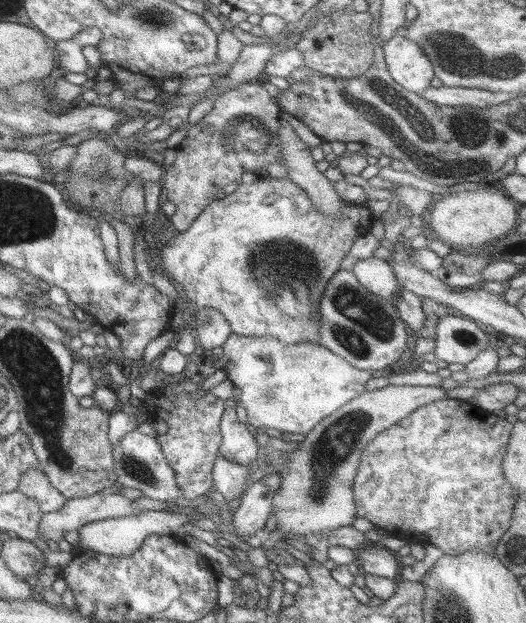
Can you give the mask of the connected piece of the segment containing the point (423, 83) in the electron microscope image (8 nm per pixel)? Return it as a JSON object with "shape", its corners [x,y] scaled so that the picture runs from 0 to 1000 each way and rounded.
{"shape":[[[757,53],[734,66],[724,80],[734,114],[757,138],[793,152],[816,140],[821,106],[795,74]]]}

